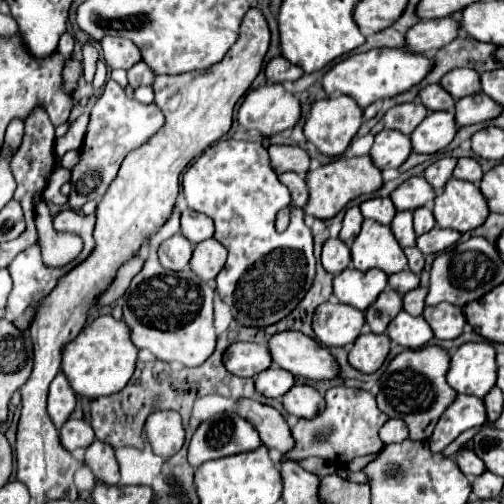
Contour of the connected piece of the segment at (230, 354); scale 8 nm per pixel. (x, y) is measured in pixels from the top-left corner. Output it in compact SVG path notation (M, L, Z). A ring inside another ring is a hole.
M236 342L226 350L224 364L226 364L226 370L236 376L254 378L262 370L272 366L272 356L270 356L268 348L262 344Z

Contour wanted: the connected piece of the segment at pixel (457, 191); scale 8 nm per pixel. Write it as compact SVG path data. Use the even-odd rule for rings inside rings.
M450 178L444 192L434 200L434 218L440 228L468 232L478 228L488 214L486 198L472 182Z

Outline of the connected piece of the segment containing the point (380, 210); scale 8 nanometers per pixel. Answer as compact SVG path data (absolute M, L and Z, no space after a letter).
M370 198L370 200L362 202L360 210L362 210L364 218L376 220L380 224L390 224L396 214L396 208L390 198Z

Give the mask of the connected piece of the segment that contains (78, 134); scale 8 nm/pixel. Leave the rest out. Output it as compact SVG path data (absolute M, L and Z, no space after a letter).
M80 114L68 128L68 132L62 138L56 138L56 146L54 146L54 154L56 154L56 162L60 162L60 158L68 152L68 150L78 150L84 142L84 134L86 134L86 126L88 126L88 114Z

